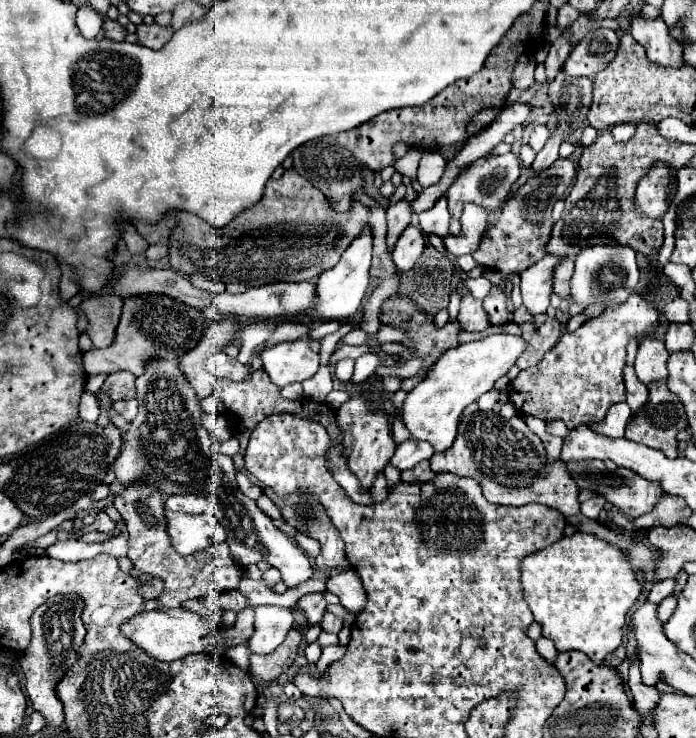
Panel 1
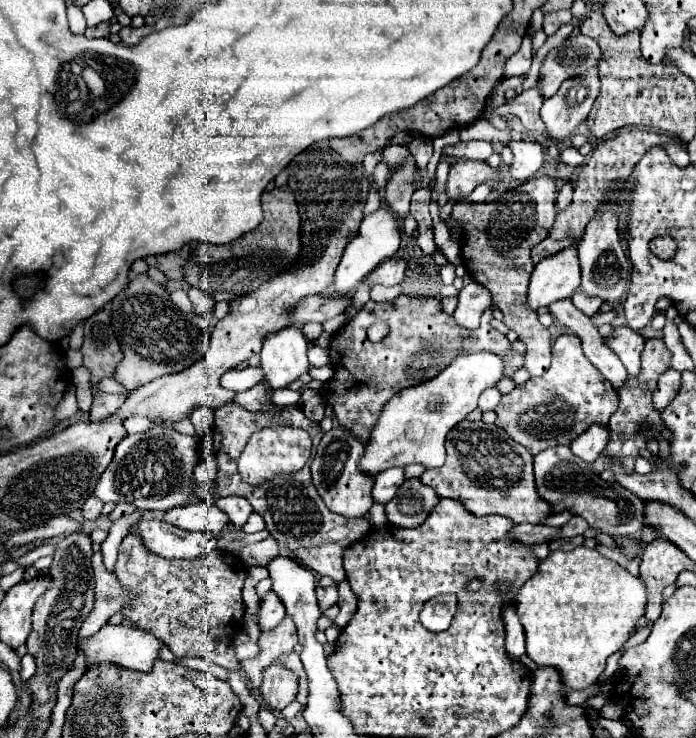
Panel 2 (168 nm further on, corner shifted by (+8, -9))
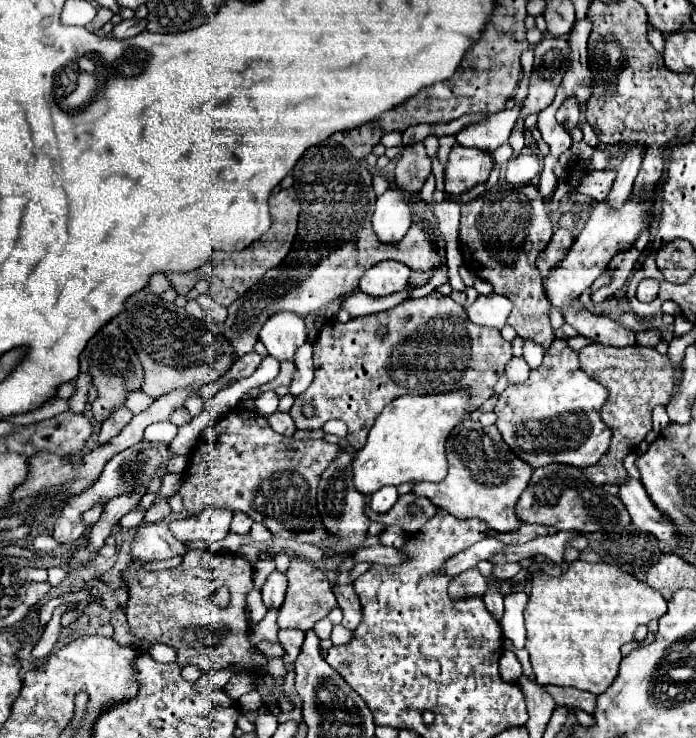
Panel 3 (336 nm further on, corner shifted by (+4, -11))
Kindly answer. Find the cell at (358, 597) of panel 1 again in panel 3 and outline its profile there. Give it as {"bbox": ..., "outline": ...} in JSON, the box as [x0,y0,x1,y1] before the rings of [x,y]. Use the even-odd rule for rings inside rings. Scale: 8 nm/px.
{"bbox":[334,584,362,630],"outline":[[[350,584],[348,586],[334,586],[334,594],[338,600],[338,606],[344,612],[342,624],[348,630],[356,630],[360,620],[362,620],[362,606],[360,606],[360,600],[358,600],[354,588]]]}

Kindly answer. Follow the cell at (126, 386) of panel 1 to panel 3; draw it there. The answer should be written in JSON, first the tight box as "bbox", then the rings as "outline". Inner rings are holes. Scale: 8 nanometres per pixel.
{"bbox":[98,408,134,444],"outline":[[[118,408],[118,410],[102,424],[98,442],[100,442],[100,444],[108,444],[108,442],[132,420],[132,416],[134,416],[134,414],[132,414],[128,408]]]}

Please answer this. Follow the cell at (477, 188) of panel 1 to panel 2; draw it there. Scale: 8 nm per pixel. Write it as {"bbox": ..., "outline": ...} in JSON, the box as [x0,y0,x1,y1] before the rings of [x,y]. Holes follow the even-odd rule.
{"bbox":[446,158,502,200],"outline":[[[460,158],[458,164],[450,168],[446,196],[450,200],[468,198],[472,190],[480,184],[490,184],[490,188],[496,190],[502,184],[500,168],[492,168],[488,162],[474,162],[474,160]]]}

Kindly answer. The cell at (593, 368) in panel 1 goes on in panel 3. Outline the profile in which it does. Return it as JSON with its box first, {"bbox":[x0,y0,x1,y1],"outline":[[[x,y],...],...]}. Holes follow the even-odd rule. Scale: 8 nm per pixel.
{"bbox":[494,338,610,468],"outline":[[[556,338],[544,354],[544,360],[538,368],[530,372],[530,378],[522,384],[508,384],[508,388],[498,396],[494,412],[498,416],[496,426],[510,446],[510,450],[532,468],[546,464],[568,464],[576,468],[586,468],[598,464],[610,444],[610,428],[600,420],[600,408],[608,398],[608,390],[580,372],[578,354],[566,346],[564,338]]]}

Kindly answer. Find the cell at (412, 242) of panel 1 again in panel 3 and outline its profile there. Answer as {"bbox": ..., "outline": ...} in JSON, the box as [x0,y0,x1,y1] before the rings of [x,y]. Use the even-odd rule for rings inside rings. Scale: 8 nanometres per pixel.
{"bbox":[358,262,410,296],"outline":[[[380,262],[364,272],[358,282],[358,288],[370,296],[388,296],[400,292],[408,284],[410,268],[400,262]]]}

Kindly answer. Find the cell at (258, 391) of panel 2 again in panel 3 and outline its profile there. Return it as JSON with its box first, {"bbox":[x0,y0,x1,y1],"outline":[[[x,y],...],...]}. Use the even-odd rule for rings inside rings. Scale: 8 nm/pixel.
{"bbox":[268,412,296,438],"outline":[[[274,412],[272,416],[268,416],[268,422],[270,422],[272,430],[276,430],[282,436],[288,436],[290,438],[296,432],[296,426],[294,426],[290,414],[286,414],[286,412]]]}

